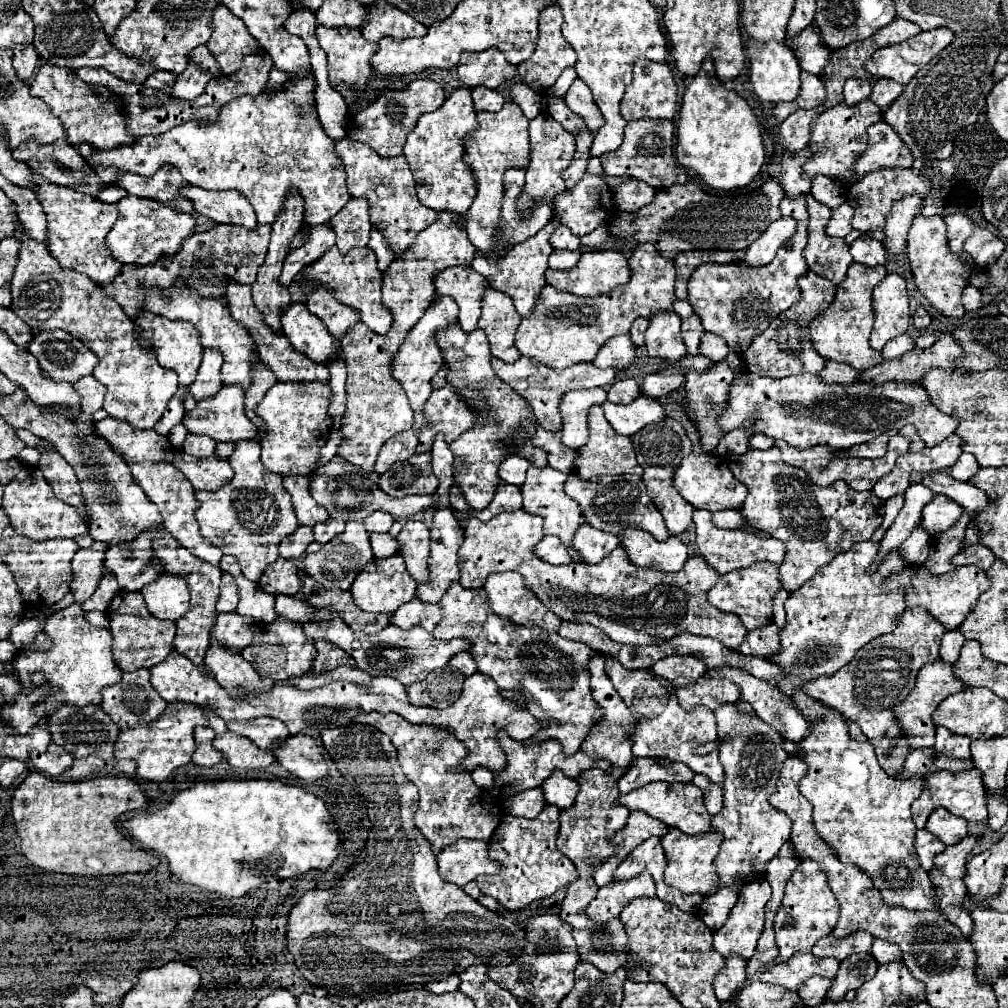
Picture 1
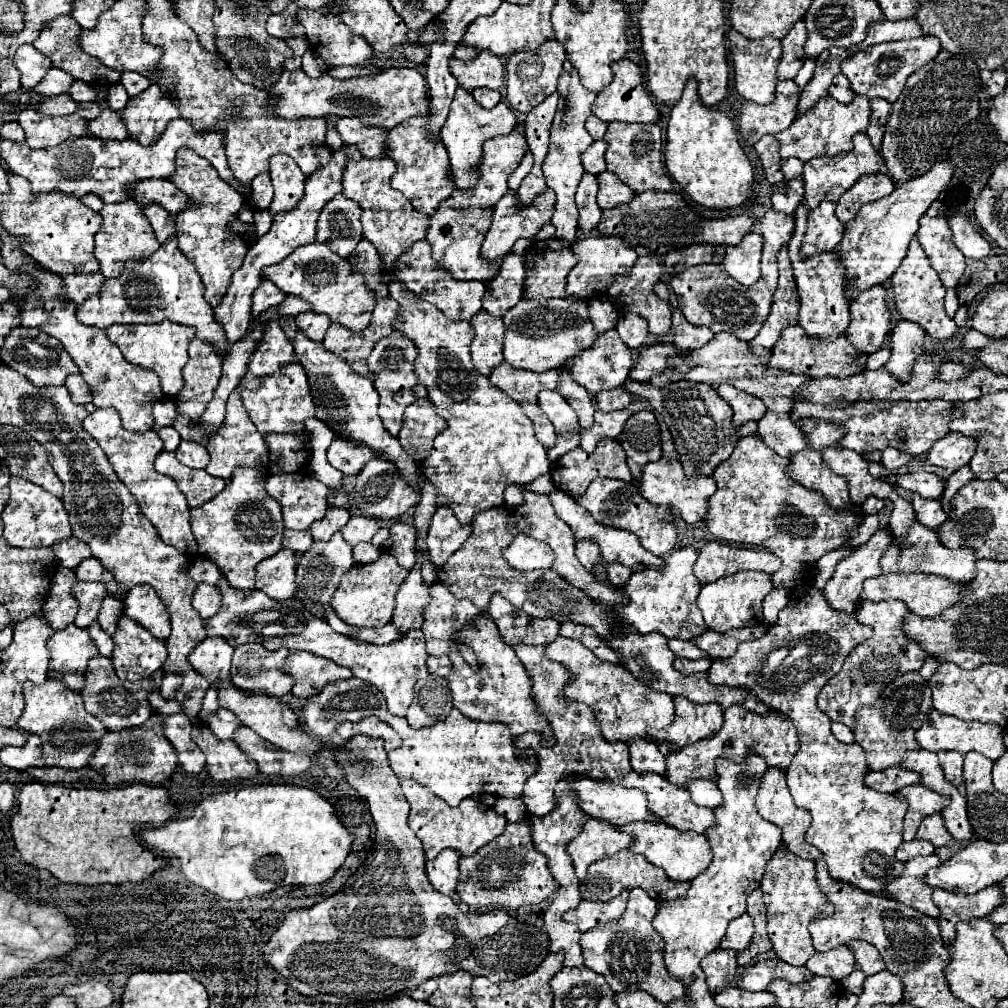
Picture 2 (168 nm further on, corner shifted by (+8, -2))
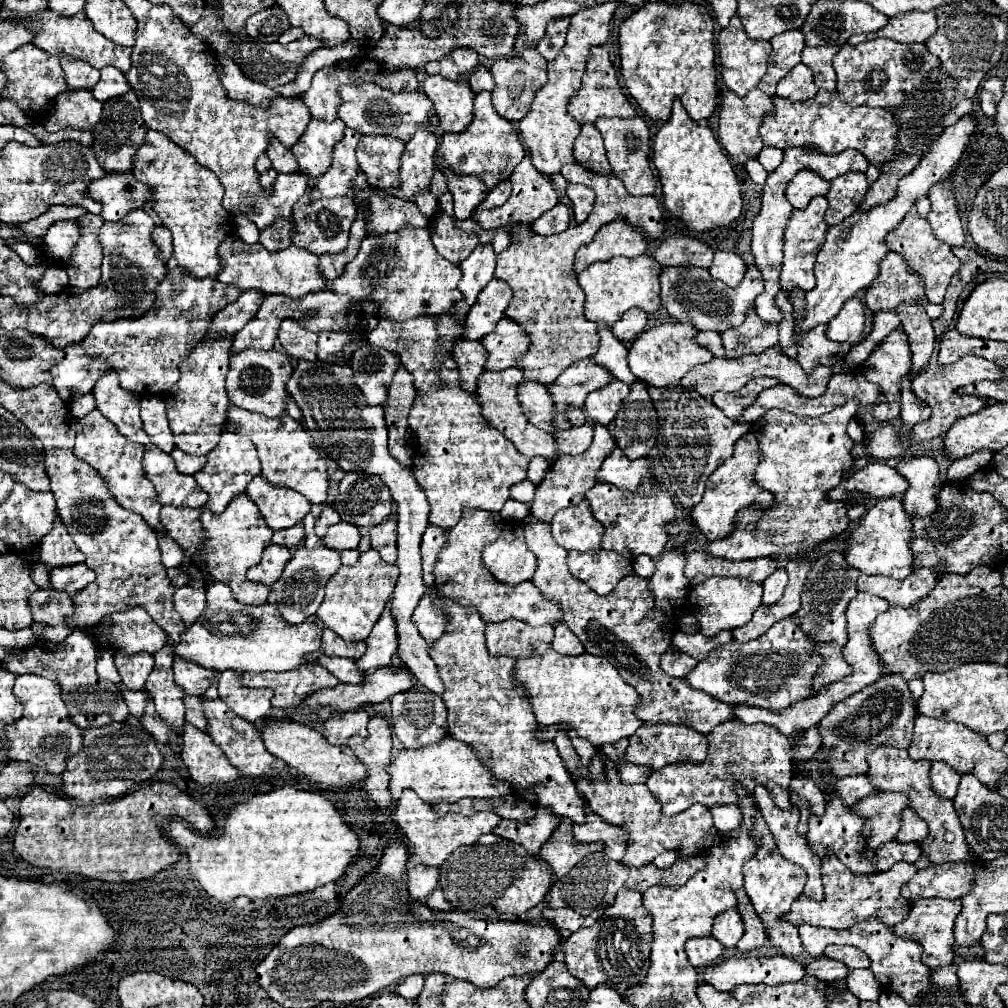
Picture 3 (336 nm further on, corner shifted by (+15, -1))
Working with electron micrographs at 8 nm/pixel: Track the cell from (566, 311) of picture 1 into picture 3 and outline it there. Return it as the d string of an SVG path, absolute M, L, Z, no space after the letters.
M502 318L496 328L480 342L488 352L484 370L504 370L508 366L516 366L516 360L526 354L530 344L522 328L514 320L506 318Z

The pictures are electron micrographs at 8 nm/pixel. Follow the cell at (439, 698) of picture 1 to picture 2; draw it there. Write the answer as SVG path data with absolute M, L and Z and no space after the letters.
M429 675L415 685L415 697L407 709L407 721L411 727L433 725L435 721L443 721L451 707L449 681L439 675Z

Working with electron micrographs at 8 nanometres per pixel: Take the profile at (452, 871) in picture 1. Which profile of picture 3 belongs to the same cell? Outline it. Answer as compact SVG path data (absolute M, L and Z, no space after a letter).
M416 864L408 870L408 892L414 900L424 900L438 886L438 868Z

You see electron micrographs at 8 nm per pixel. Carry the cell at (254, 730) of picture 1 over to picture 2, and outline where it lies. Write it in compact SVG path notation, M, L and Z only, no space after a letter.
M219 709L209 721L207 721L209 729L219 737L219 739L233 739L235 731L241 727L239 717L235 717L235 713Z

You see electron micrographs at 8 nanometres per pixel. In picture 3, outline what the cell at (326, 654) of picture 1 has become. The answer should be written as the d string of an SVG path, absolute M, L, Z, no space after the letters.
M300 666L288 672L244 672L242 686L248 688L272 688L274 708L292 708L292 704L302 704L308 692L316 688L332 688L338 680L324 666Z

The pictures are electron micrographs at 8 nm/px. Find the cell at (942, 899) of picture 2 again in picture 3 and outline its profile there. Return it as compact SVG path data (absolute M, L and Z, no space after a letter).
M916 900L910 906L910 912L906 916L906 920L902 920L900 924L896 924L892 930L896 936L904 938L904 940L916 940L918 944L922 944L924 952L922 952L922 962L928 968L938 968L938 966L948 966L954 962L954 920L960 914L962 902L960 900Z

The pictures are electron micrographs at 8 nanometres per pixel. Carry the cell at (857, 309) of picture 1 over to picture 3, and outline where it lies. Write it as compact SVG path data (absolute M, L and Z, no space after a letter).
M778 346L774 348L768 348L760 354L746 354L746 356L740 356L740 358L730 358L730 360L720 360L720 358L714 358L710 360L708 364L700 364L696 368L692 368L684 378L682 378L682 386L686 390L694 390L698 392L700 396L704 398L710 398L714 392L736 392L740 390L748 380L752 378L758 378L758 376L772 376L772 378L778 378L782 384L788 384L792 388L796 388L802 396L808 396L808 398L818 398L826 392L826 386L828 386L828 380L832 376L832 368L830 366L818 366L812 374L806 374L800 364L796 360L790 360L784 352L778 350Z

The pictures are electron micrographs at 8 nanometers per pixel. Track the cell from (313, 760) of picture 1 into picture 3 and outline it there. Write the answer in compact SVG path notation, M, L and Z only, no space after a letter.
M202 700L202 710L204 716L208 720L206 732L212 738L212 742L216 746L220 746L220 750L228 756L228 760L246 776L266 776L274 772L274 756L266 750L262 736L256 728L256 724L250 724L246 720L238 720L236 716L232 716L232 712L228 712L228 708L224 708L224 702L216 700Z

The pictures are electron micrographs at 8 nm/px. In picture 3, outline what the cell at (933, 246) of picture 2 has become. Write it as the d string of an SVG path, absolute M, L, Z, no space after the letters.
M910 210L910 212L904 216L904 220L898 224L898 228L892 230L892 232L884 238L884 242L886 242L886 246L888 246L890 252L900 254L900 256L906 260L908 268L910 268L912 272L916 272L916 274L922 278L924 288L926 288L928 302L932 302L932 304L942 304L944 294L946 294L946 288L948 288L948 282L950 282L950 278L956 274L956 270L960 268L960 260L952 254L952 250L950 250L948 244L940 242L940 240L932 234L932 228L930 228L928 220L922 218L922 216L918 216L916 210Z

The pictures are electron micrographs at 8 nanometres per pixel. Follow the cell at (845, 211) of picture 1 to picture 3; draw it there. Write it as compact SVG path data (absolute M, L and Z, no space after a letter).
M816 196L808 208L804 210L794 210L790 214L790 220L784 228L784 264L782 264L782 274L780 274L780 286L782 290L790 292L794 288L800 288L804 292L812 290L816 286L814 280L814 262L816 262L816 254L820 252L824 238L826 238L826 224L824 224L824 212L826 212L826 198L824 196Z

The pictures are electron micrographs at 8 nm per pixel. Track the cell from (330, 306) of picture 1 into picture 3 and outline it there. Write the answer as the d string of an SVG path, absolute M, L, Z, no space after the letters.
M290 318L282 320L280 324L278 342L282 344L282 350L296 360L310 360L310 362L316 360L318 334L304 332L304 328L300 328L300 324L296 324Z

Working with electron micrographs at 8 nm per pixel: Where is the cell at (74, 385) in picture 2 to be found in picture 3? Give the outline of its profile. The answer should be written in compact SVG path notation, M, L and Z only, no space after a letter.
M168 268L162 284L156 290L182 292L182 304L174 294L174 304L160 308L158 312L146 312L140 318L114 320L112 324L96 324L92 332L80 344L68 344L64 348L64 360L52 366L54 388L64 402L72 402L92 392L96 378L102 372L114 370L120 378L120 386L126 390L142 392L168 392L180 376L180 366L188 358L190 350L204 338L208 320L232 304L240 296L240 288L234 284L222 284L216 278L194 278L186 268Z

